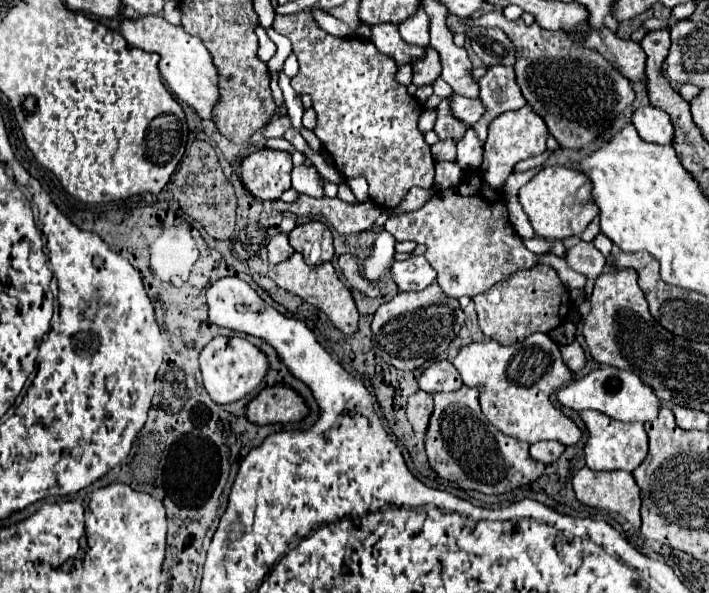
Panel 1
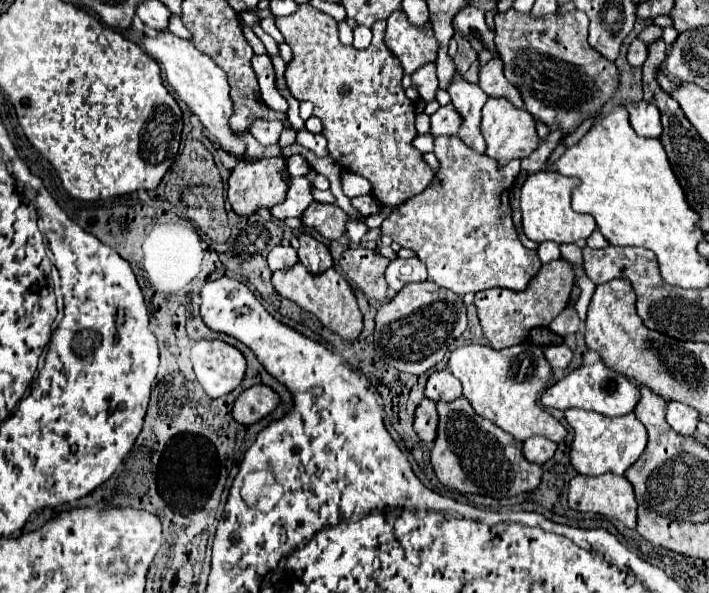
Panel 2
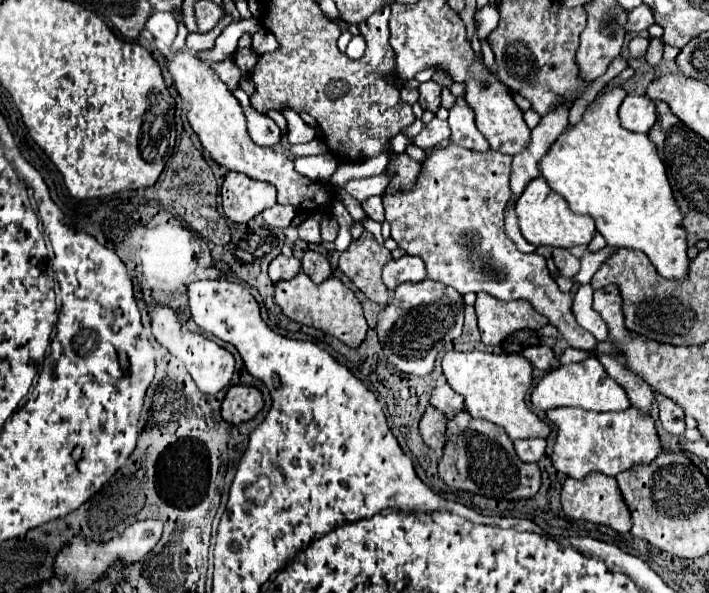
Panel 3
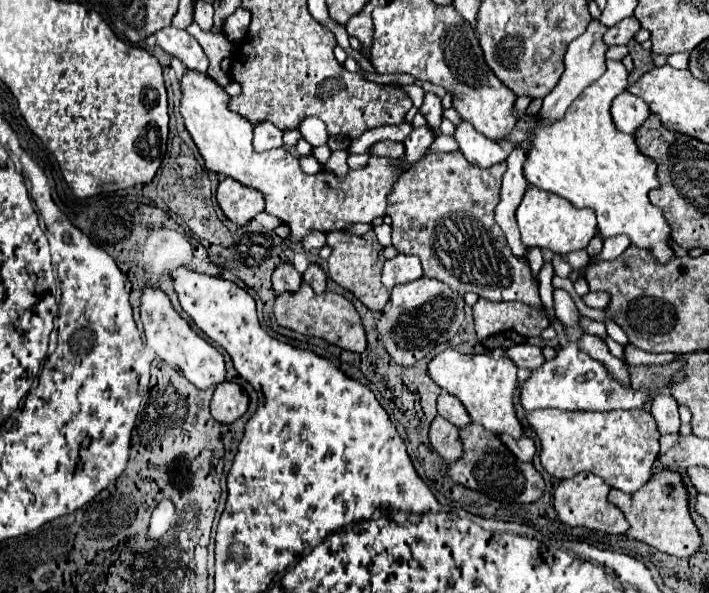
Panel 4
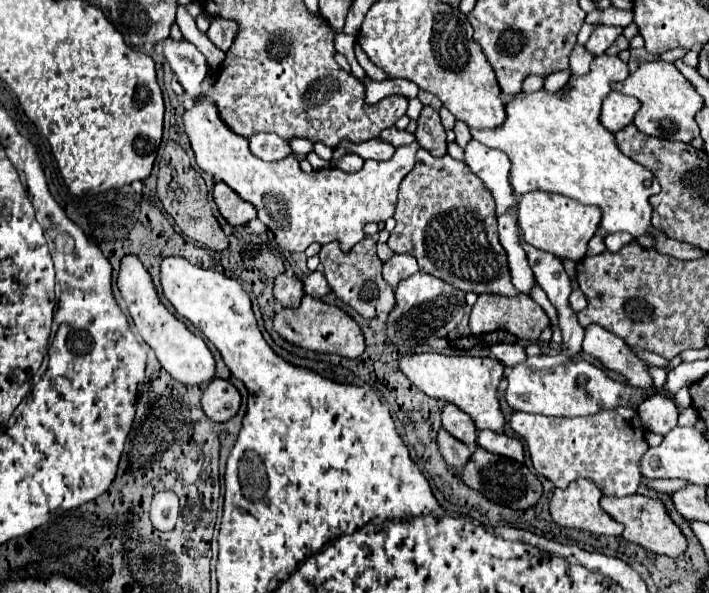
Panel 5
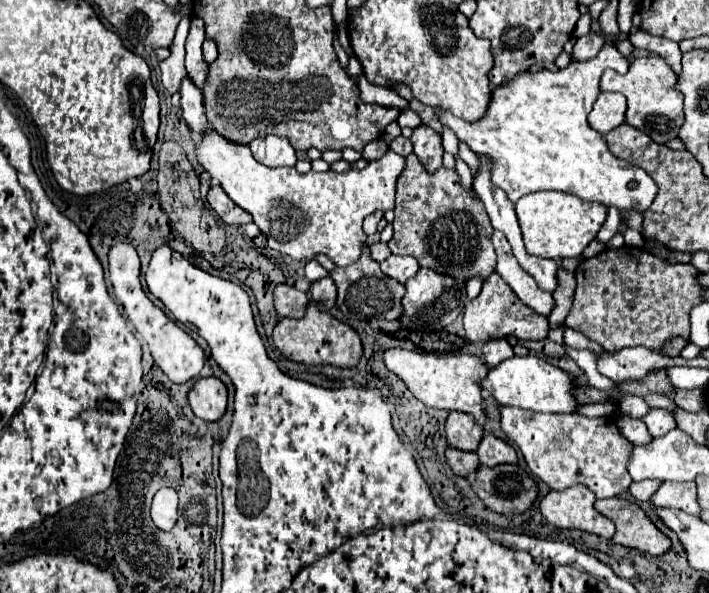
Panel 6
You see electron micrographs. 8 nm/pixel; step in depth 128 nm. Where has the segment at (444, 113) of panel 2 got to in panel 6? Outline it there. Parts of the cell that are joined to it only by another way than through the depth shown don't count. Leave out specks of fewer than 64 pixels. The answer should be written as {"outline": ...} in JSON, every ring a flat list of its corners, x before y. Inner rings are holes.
{"outline":[[208,132,208,136,196,144,196,154,210,178,216,178,230,200,254,218,254,224,266,234,266,246,270,250,304,262,324,254,336,266,358,262,366,242,362,222,376,210,386,212,394,208,396,176,400,176,400,168,404,168,404,158,394,150,388,150,380,160,368,162,364,170,310,170,300,174,296,168,286,166,268,168,254,160,250,146,224,140,218,132]]}

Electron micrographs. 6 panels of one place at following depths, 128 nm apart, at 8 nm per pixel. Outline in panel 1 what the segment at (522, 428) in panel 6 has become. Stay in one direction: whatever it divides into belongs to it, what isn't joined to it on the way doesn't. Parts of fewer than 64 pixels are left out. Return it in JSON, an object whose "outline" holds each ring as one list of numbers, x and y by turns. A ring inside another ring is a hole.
{"outline":[[582,410,578,412,586,430,588,430,588,440,584,444,584,456,586,456,586,466,592,470,628,470,632,472,648,452,648,438,644,424,640,422,620,422,604,416,602,412,596,410]]}

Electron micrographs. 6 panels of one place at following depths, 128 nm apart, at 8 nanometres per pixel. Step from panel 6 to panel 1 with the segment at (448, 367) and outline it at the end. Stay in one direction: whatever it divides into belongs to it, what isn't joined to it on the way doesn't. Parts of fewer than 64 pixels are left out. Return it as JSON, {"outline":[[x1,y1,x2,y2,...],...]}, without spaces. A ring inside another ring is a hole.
{"outline":[[532,334,522,344,512,346,500,346,494,340,474,342,460,348,452,364,468,388,480,388,478,398,484,416,504,434,528,444,558,440,564,446,572,446,582,438,580,428,550,400,560,386,570,382,572,372,560,362,560,350,546,334]]}

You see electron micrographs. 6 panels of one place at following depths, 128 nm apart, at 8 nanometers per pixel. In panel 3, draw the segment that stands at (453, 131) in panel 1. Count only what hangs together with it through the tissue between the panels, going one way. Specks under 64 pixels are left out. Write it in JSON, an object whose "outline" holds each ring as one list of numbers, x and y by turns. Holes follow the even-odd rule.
{"outline":[[456,144,436,150,422,162,412,190,398,190,382,196,386,220,392,226,392,238,406,254,420,256,426,262,428,278,444,282,460,294,486,292,498,300,528,300,536,312,558,328,568,346,598,358,608,376,626,390,630,404,648,414,654,402,652,388,638,374,628,370,622,358,596,352,596,338,578,326,570,312,572,296,558,290,548,274,546,260,540,254,522,254,506,236,504,208,508,202,510,160,510,156,494,150,486,154,468,152]]}

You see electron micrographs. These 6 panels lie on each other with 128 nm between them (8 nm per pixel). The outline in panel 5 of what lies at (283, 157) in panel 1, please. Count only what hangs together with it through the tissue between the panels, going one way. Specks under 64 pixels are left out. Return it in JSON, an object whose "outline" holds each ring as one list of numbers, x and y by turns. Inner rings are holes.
{"outline":[[216,182,214,202,222,218,232,226,244,226,256,218,256,210,252,210,248,202,240,200,240,196,236,196,236,192,232,192,224,182]]}

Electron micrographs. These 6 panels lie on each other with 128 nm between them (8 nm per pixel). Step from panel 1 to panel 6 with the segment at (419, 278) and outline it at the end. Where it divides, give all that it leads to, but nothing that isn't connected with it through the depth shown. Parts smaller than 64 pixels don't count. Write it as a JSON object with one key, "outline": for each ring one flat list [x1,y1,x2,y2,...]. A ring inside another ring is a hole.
{"outline":[[390,256,380,264,380,268,386,276,404,284,408,278,412,278,418,272,420,266,412,256]]}

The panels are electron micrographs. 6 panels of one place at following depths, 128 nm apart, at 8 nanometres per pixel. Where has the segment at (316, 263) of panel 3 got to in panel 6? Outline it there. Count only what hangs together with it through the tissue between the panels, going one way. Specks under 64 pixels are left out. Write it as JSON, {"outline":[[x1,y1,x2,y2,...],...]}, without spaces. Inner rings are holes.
{"outline":[[330,276,312,284,310,294,312,294,312,302,316,302,324,308,334,308,334,304,336,304,336,284]]}

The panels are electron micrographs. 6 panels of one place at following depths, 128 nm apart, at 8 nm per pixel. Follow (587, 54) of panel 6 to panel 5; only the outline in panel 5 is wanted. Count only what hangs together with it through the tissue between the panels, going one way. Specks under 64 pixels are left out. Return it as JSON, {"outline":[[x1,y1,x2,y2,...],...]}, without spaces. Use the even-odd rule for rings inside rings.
{"outline":[[598,26,590,34,590,38,588,38,588,42,584,46,586,46,586,50,592,56,600,56,616,40,618,34,622,34,622,28,616,28,616,26]]}

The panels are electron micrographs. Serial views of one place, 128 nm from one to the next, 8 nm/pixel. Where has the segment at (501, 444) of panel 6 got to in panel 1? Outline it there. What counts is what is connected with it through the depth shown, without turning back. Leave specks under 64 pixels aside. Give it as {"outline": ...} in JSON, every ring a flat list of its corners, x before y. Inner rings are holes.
{"outline":[[536,442,530,446,530,456,542,464,554,462,564,452,564,446,560,442]]}

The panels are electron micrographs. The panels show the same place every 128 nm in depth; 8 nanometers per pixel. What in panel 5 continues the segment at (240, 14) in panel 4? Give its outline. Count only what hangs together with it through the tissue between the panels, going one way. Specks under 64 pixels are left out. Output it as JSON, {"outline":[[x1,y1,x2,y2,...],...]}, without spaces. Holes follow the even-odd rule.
{"outline":[[212,18,212,20,210,20,210,30,206,32,206,36,210,38,210,42,212,42,218,50,226,52,226,50,232,46,232,42,234,42,236,30,238,30,236,22,224,20,224,18]]}

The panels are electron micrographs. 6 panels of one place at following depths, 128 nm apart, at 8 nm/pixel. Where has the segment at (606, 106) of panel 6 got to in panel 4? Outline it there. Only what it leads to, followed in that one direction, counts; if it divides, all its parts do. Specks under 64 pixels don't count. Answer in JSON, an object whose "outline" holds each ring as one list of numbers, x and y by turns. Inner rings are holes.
{"outline":[[622,92,620,96,616,96,616,100,612,100,610,114,614,126,626,134,634,134,636,128,650,116,648,104,628,92]]}

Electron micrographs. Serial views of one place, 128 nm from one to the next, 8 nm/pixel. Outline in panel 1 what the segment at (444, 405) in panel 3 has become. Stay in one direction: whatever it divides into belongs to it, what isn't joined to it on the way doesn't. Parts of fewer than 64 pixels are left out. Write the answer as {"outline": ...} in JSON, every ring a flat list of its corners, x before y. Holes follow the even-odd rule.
{"outline":[[438,360,430,364,418,380,420,390,434,394,434,392,456,392,462,388,460,372,448,360]]}

